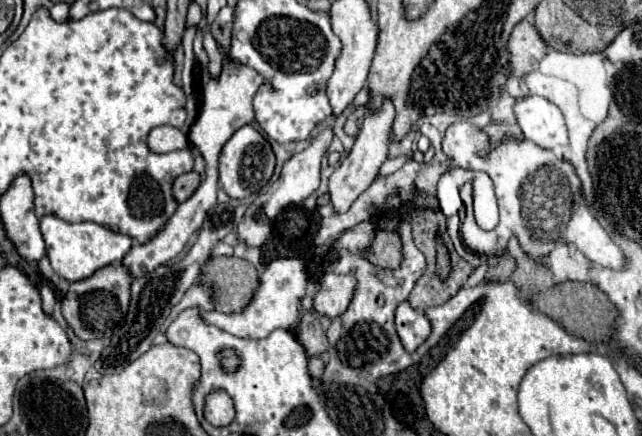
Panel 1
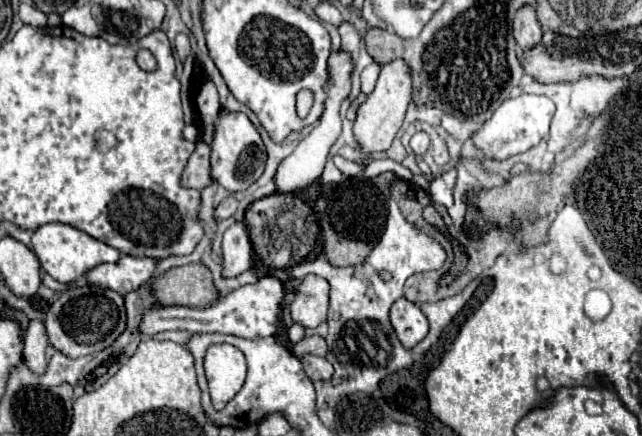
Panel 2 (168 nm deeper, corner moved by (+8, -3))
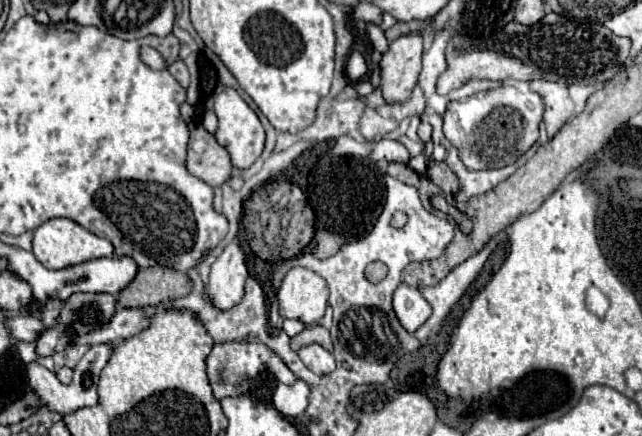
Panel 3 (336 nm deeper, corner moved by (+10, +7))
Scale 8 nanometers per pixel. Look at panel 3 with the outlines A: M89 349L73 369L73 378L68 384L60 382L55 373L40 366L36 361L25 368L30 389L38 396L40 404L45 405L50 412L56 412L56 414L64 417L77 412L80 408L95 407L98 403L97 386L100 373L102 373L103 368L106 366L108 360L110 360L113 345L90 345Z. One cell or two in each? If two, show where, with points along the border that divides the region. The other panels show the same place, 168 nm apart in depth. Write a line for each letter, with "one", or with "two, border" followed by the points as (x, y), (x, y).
A: one

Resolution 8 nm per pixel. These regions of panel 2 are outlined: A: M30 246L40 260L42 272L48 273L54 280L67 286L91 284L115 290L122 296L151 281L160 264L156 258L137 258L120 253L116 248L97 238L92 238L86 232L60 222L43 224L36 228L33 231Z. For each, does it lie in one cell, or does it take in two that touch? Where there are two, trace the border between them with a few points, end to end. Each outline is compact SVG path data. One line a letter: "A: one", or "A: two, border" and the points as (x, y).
A: two, border (121, 253), (116, 261), (99, 263), (76, 283)

